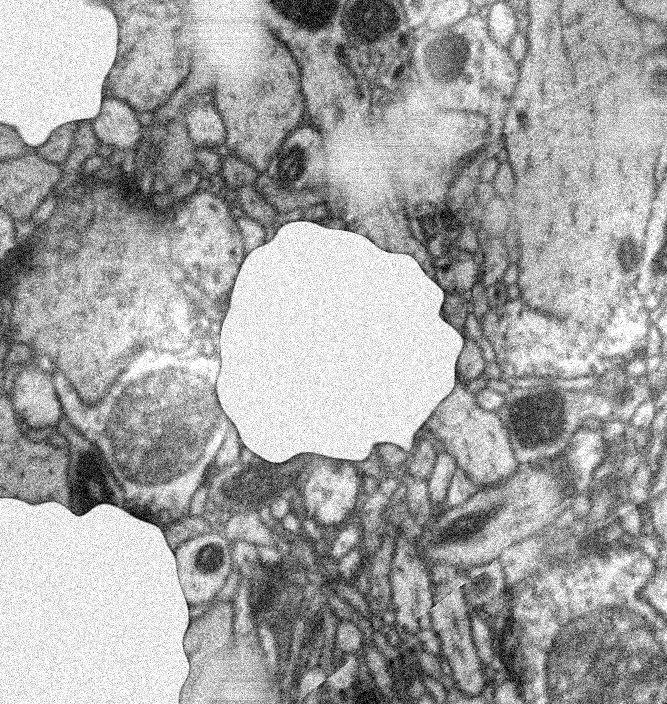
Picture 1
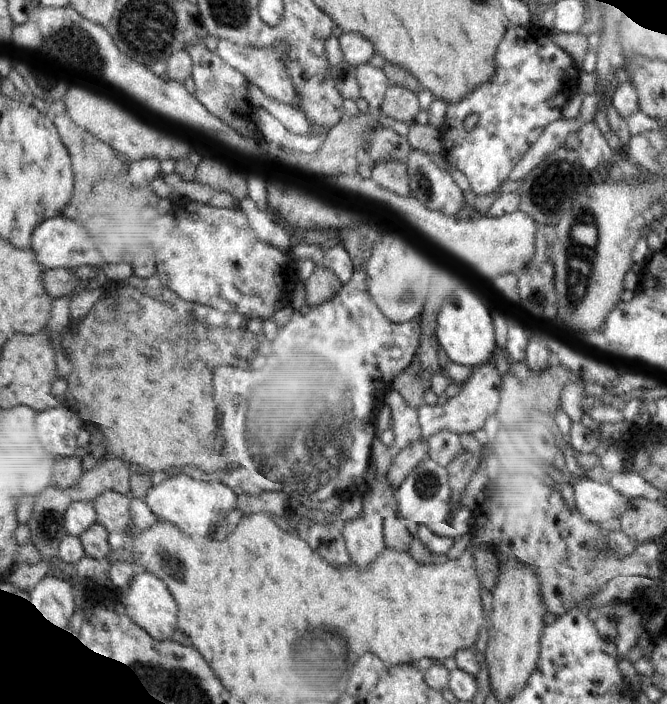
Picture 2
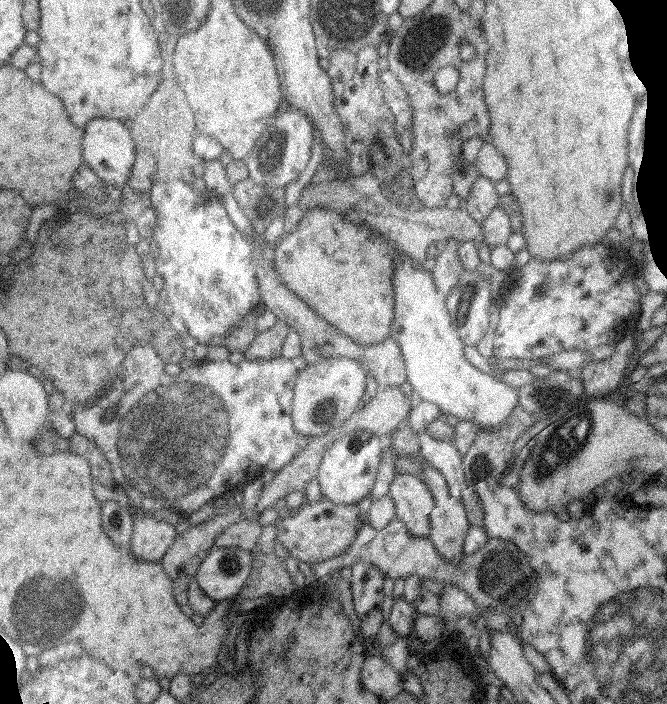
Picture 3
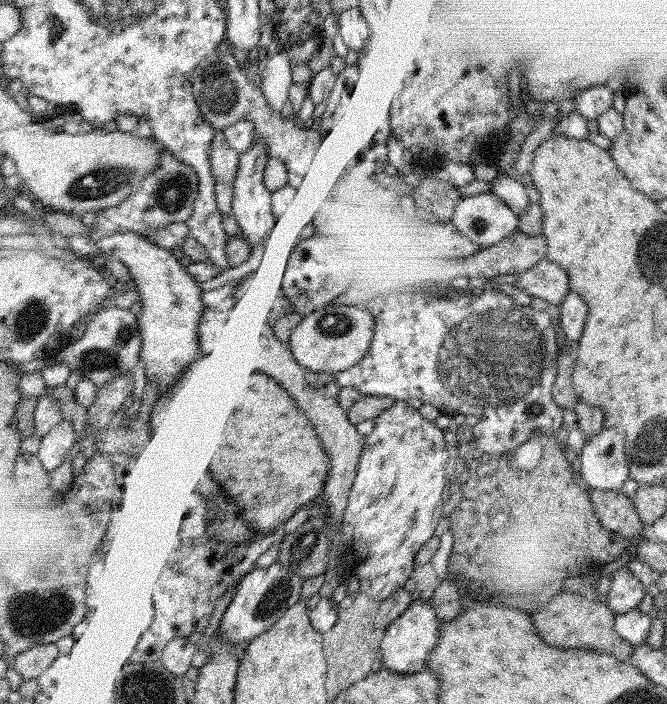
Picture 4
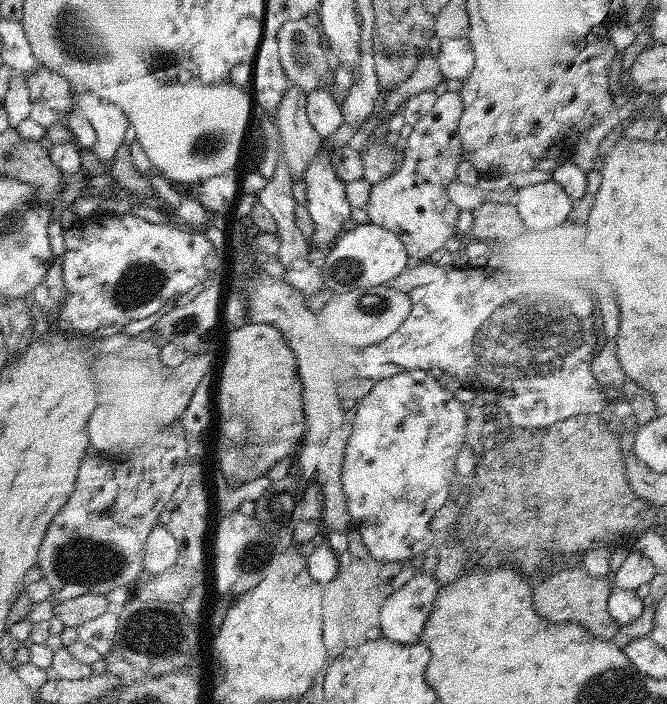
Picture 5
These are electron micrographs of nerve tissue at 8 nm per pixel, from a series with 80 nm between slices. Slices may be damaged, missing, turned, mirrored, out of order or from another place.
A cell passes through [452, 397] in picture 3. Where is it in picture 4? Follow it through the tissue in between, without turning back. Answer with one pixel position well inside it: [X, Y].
[172, 305]

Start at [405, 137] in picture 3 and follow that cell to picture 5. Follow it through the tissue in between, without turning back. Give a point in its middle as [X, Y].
[162, 550]

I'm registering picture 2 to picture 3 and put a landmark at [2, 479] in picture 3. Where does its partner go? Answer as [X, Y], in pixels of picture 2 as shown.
[208, 577]

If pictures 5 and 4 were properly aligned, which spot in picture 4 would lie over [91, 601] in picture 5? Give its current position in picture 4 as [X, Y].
[42, 649]

